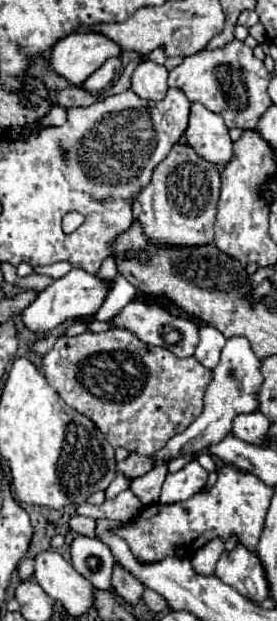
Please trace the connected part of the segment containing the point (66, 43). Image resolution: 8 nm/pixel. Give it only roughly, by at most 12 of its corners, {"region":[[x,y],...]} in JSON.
{"region":[[69,34],[49,68],[81,86],[121,48],[103,34]]}

